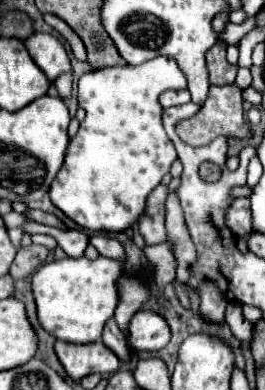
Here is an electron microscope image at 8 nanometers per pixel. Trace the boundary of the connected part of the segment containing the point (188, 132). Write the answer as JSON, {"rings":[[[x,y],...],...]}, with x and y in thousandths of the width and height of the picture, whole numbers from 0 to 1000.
{"rings":[[[894,215],[796,221],[781,262],[751,277],[751,287],[728,303],[675,313],[668,344],[675,344],[675,354],[691,354],[691,364],[706,364],[721,374],[796,369],[819,349],[887,349],[887,354],[940,349],[940,328],[932,328],[932,318],[917,308],[917,246],[909,246],[909,226]]]}

